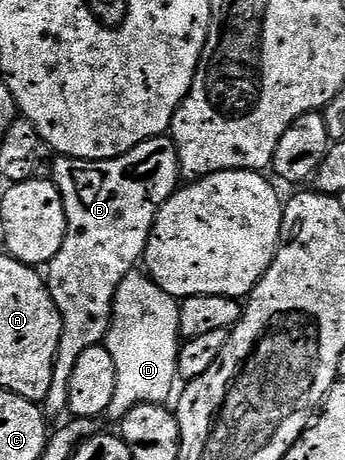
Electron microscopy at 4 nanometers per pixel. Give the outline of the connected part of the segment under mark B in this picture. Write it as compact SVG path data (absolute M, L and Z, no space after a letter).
M169 136L150 138L121 156L100 162L62 156L54 160L53 181L61 192L67 231L61 252L45 267L47 290L63 321L53 384L49 384L45 403L48 415L67 405L69 376L73 376L77 356L106 339L117 288L140 265L157 212L181 185L177 148Z

